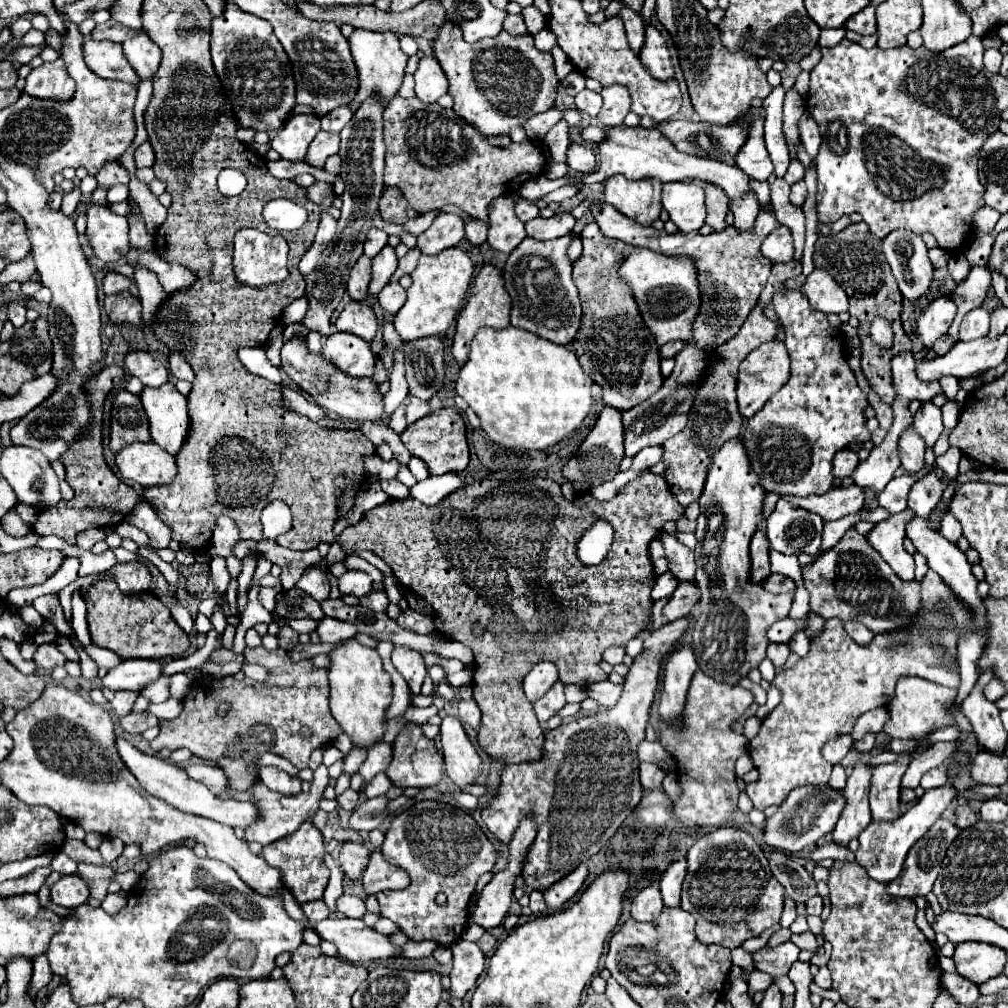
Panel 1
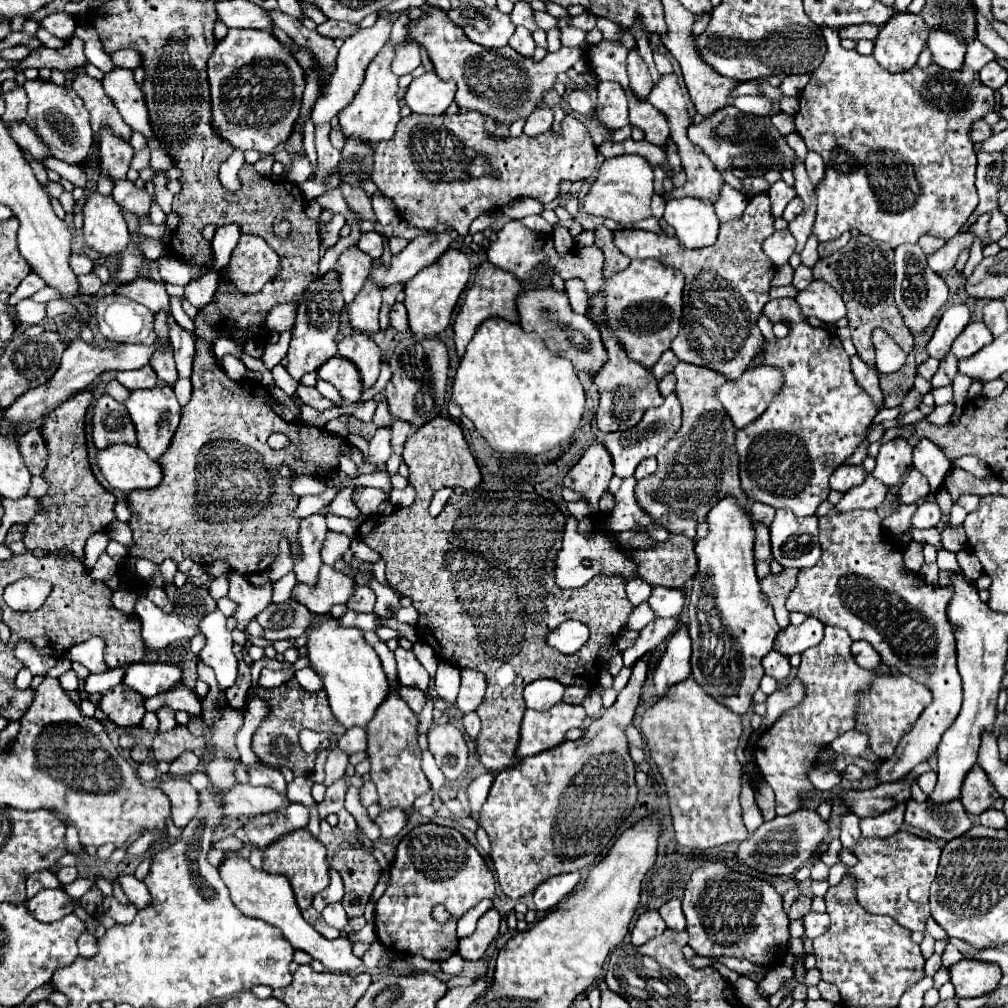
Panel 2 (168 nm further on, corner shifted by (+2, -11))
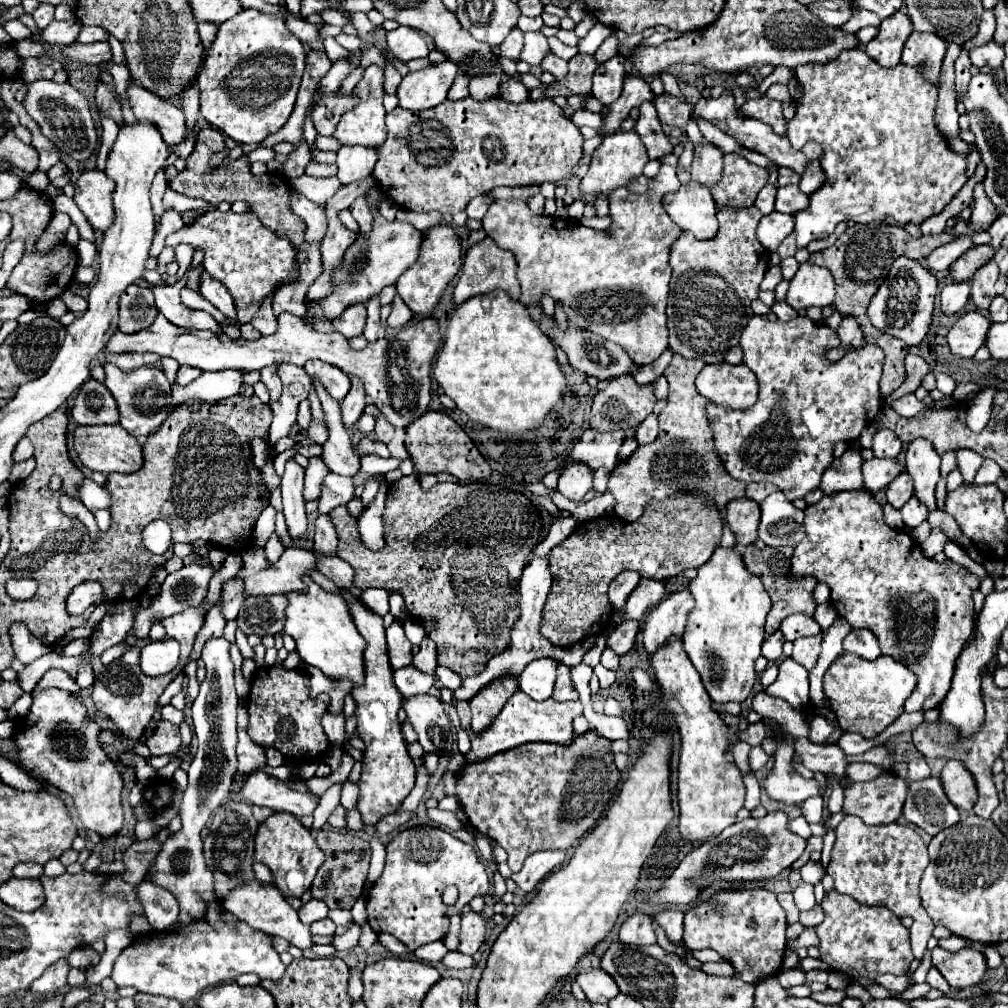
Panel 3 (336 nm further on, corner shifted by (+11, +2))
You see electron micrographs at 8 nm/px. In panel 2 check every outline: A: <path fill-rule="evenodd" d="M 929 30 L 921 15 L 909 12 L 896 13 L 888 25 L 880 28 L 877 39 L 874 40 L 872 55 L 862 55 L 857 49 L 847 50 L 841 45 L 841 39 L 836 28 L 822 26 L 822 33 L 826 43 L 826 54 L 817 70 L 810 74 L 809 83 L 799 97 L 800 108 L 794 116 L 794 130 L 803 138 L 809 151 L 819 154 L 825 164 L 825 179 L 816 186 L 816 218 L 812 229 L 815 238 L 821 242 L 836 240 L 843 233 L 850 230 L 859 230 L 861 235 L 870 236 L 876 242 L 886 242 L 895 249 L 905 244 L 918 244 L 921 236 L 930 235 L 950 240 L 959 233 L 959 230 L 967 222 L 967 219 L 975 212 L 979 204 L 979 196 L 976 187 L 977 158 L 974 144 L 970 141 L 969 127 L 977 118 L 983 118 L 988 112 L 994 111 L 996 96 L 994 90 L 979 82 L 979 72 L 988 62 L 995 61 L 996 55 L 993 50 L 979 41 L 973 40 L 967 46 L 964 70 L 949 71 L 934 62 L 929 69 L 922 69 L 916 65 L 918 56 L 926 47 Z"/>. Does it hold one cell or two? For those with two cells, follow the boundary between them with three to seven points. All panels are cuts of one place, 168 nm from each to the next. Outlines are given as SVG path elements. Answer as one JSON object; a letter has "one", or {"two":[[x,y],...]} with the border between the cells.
{"A":{"two":[[872,55],[881,65],[892,72],[906,71],[913,65],[916,65]]}}

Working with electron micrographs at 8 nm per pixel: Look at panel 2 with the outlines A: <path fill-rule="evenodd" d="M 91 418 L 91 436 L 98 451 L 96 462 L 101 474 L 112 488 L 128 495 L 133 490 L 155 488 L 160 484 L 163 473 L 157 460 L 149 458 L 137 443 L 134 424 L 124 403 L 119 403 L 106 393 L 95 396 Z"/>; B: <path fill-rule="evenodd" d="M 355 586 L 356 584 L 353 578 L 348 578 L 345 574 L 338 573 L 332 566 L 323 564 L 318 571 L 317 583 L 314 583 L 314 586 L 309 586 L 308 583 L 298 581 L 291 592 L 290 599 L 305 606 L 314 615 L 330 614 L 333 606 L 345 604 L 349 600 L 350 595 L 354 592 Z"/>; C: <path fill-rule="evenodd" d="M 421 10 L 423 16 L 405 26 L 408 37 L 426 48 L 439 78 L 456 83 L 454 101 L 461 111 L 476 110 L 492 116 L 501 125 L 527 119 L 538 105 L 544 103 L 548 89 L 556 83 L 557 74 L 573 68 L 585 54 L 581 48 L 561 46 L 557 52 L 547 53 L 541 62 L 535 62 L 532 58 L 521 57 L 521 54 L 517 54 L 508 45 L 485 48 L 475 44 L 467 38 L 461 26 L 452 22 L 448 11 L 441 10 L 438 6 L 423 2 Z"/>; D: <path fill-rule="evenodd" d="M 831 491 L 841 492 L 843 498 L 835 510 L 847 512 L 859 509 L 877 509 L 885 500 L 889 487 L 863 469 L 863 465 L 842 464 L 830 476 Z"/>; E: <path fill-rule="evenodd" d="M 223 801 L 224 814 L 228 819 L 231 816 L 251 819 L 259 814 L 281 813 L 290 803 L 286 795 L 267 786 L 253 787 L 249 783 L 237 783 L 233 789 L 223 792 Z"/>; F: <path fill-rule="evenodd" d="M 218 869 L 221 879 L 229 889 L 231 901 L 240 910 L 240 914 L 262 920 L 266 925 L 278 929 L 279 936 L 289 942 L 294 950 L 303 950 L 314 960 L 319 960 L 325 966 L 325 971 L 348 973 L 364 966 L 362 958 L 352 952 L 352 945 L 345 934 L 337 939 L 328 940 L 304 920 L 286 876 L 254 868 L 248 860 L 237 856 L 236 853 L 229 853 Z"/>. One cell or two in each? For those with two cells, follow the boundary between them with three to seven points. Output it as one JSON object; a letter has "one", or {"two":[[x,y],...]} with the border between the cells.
{"A":{"two":[[137,445],[118,442],[98,450]]},"B":"one","C":"one","D":{"two":[[867,474],[861,483],[843,494]]},"E":"one","F":"one"}

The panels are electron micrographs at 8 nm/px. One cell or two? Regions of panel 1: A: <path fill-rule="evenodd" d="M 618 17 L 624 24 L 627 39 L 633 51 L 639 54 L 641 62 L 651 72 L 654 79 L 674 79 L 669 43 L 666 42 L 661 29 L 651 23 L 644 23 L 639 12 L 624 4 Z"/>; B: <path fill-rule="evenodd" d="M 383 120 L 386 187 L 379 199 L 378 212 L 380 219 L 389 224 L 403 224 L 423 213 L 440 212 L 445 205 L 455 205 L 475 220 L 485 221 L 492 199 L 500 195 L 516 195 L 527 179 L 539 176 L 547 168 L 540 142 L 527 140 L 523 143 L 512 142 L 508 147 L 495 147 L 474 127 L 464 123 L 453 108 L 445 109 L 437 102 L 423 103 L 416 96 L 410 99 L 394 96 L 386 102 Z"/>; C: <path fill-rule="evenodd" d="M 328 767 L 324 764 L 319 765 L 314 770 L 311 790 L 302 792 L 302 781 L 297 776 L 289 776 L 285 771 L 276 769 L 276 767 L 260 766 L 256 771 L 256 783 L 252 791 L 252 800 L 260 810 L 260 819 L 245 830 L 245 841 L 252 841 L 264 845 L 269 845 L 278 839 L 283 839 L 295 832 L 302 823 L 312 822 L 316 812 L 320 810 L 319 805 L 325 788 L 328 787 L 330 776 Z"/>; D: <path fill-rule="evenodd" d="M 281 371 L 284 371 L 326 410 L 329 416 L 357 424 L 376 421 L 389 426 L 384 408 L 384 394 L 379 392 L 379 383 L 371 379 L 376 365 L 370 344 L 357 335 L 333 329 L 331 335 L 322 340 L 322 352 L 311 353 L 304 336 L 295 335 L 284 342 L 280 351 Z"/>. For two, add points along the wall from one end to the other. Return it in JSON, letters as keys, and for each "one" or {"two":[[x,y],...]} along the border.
{"A":{"two":[[644,23],[643,41],[638,50],[639,53]]},"B":{"two":[[386,186],[398,186],[408,203],[419,214]]},"C":{"two":[[256,779],[259,779],[269,789],[277,793],[296,794],[299,791],[301,792]]},"D":{"two":[[322,352],[335,366],[348,374],[370,377]]}}

